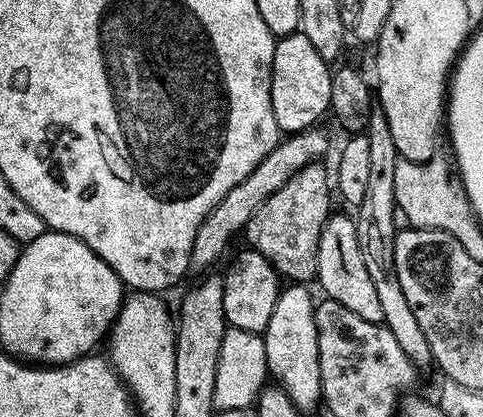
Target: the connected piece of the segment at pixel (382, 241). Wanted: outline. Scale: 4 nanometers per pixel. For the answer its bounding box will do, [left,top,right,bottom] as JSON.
[353,107,431,366]

